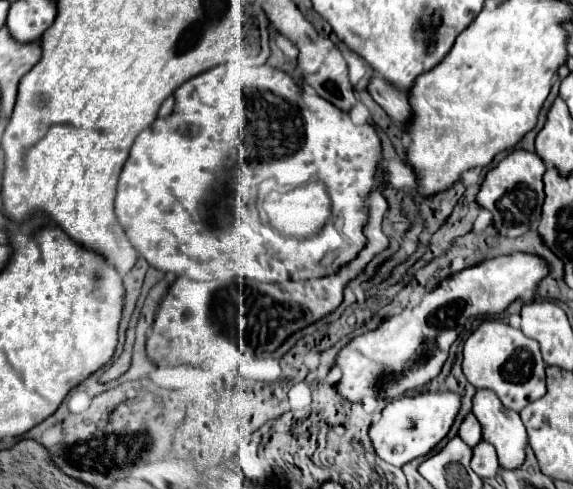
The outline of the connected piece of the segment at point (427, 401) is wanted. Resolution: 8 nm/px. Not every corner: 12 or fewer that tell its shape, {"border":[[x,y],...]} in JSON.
{"border":[[454,392],[392,400],[370,426],[392,466],[428,454],[460,408]]}

